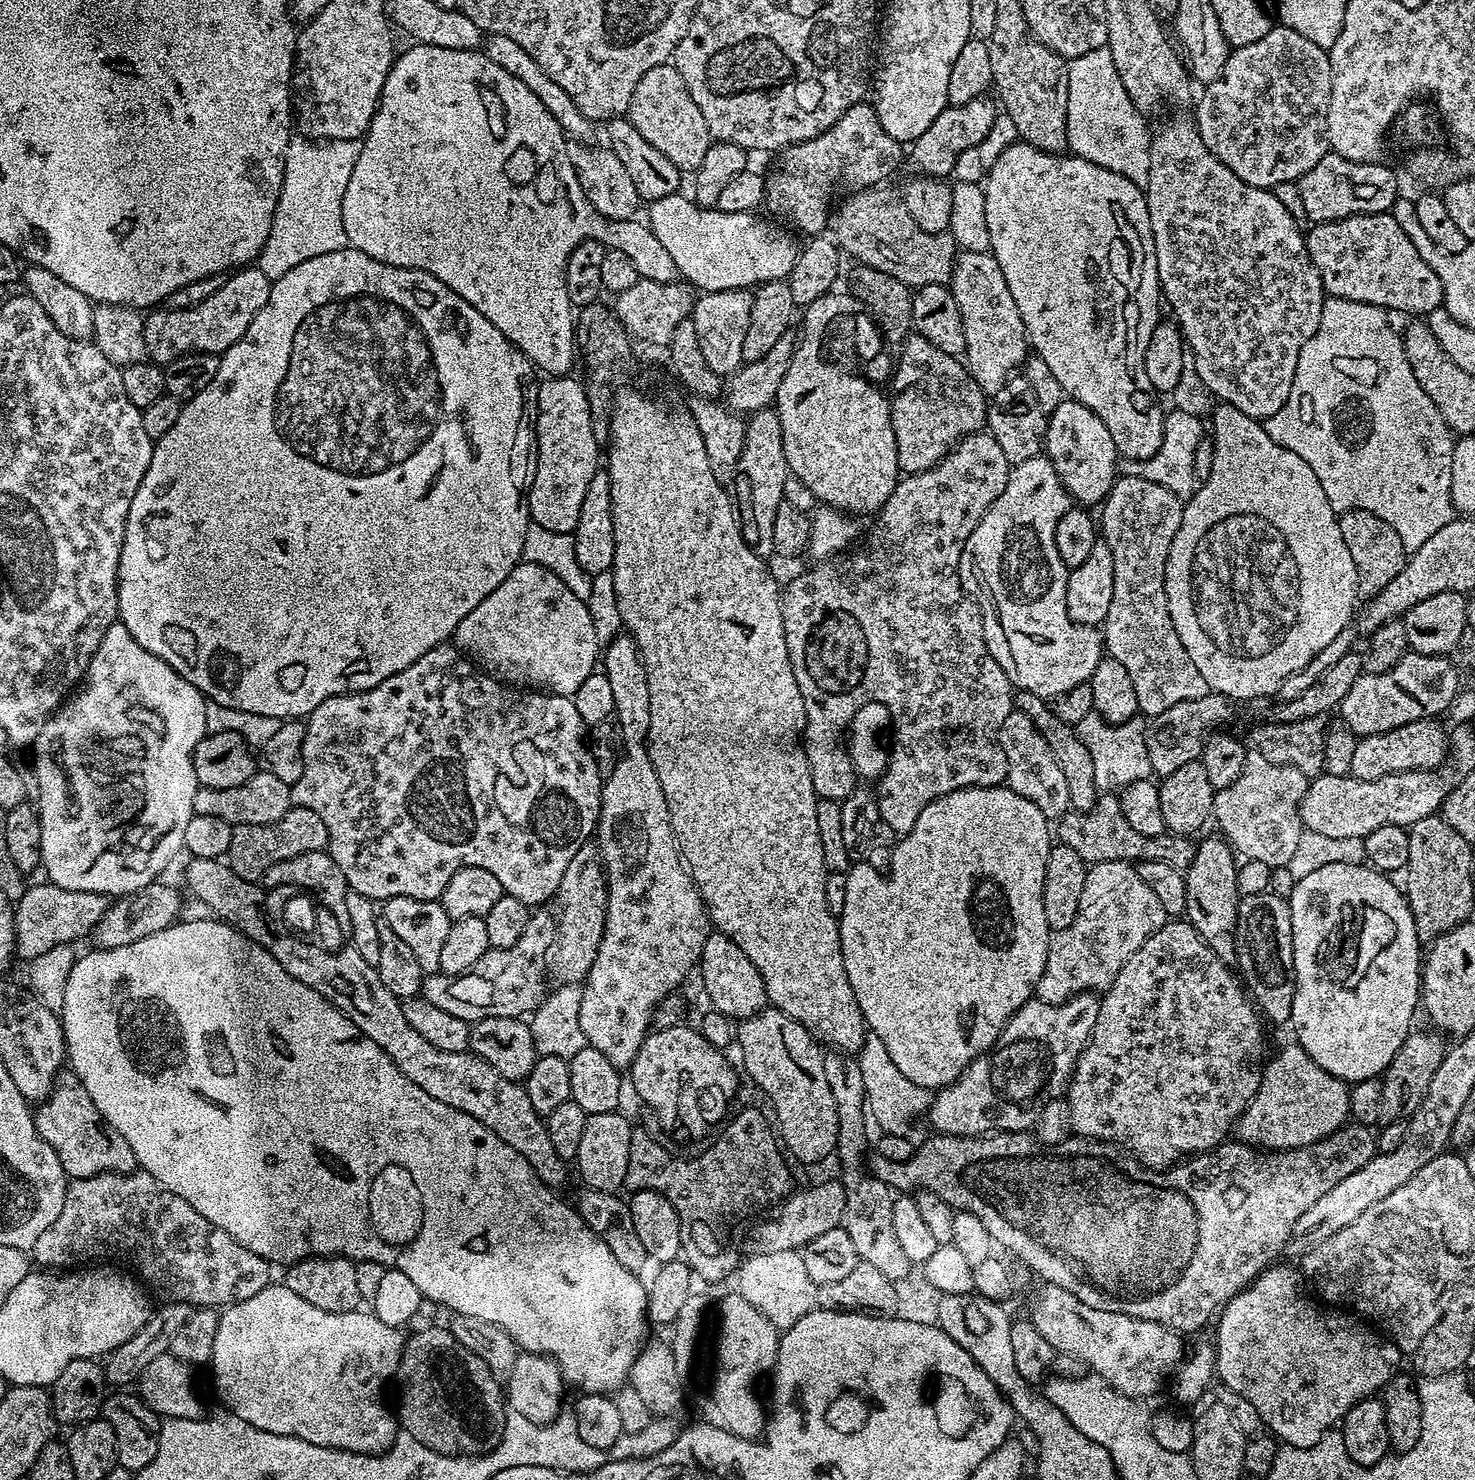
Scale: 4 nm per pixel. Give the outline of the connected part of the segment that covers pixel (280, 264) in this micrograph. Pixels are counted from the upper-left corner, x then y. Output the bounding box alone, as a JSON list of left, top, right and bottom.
[258,138,360,280]

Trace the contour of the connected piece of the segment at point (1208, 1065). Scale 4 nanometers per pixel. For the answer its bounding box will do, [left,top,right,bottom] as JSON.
[1066,918,1266,1170]

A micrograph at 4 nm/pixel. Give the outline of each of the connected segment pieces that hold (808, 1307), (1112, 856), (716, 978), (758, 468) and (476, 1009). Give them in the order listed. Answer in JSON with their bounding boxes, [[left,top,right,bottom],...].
[[735,1250,817,1330],[1058,794,1196,870],[698,931,769,1022],[734,408,789,558],[422,910,556,1022]]

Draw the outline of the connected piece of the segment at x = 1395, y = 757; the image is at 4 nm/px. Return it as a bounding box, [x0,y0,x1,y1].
[1350,719,1450,780]

